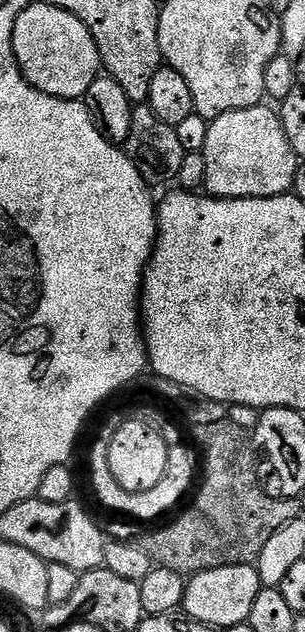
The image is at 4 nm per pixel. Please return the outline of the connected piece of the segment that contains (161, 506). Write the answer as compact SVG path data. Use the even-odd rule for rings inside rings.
M95 443L91 447L91 487L95 490L96 497L109 510L116 511L119 515L128 515L131 519L159 519L166 511L173 510L183 498L186 500L196 482L197 455L194 450L192 451L187 447L169 446L169 465L165 465L165 477L161 477L161 482L153 485L153 489L149 489L145 493L129 493L125 489L121 489L121 485L117 485L117 481L109 469L109 457L104 444Z

